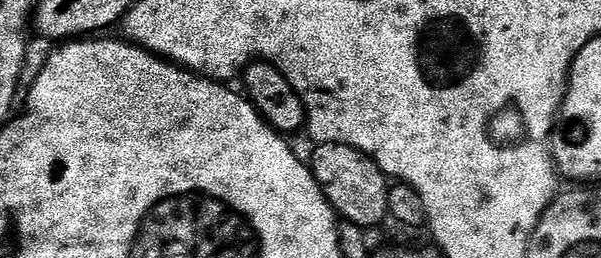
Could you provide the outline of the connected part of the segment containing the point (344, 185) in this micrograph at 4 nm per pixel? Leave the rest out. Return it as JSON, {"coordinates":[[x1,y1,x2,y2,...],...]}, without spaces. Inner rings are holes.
{"coordinates":[[320,144,313,150,315,152,308,156,308,167,314,173,326,201,334,207,335,213,342,220,373,230,382,219,387,219,390,184,372,158,343,144]]}

